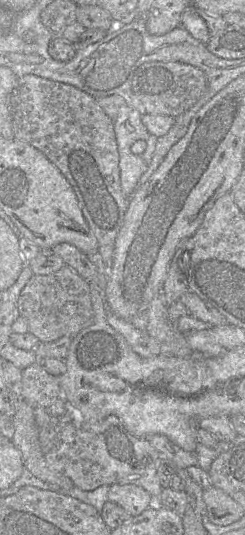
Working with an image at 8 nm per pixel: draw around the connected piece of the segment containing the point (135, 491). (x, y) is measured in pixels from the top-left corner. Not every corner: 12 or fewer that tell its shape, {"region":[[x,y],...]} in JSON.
{"region":[[133,484],[111,485],[108,500],[132,517],[155,504],[154,497]]}

